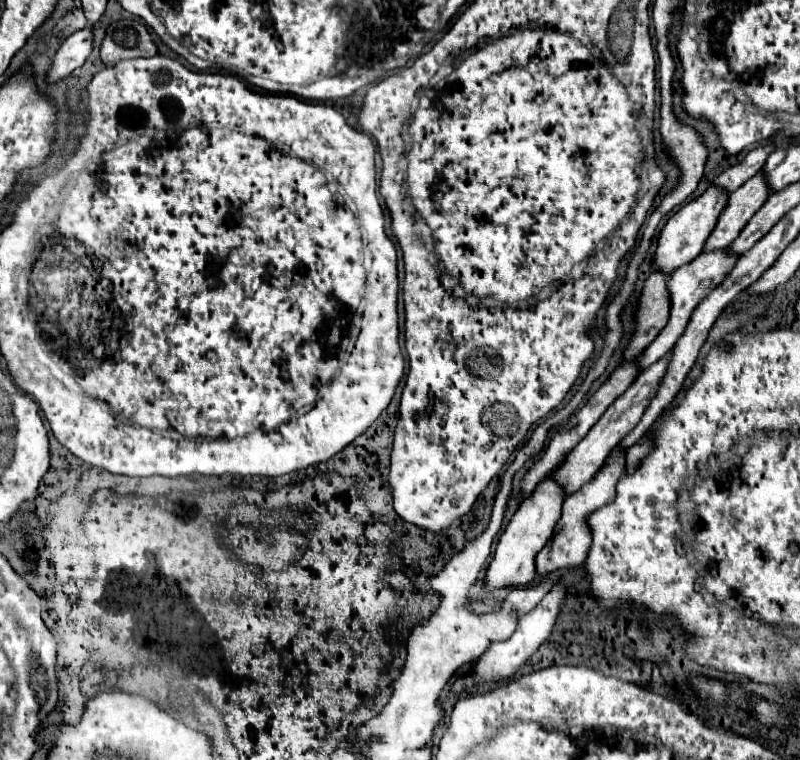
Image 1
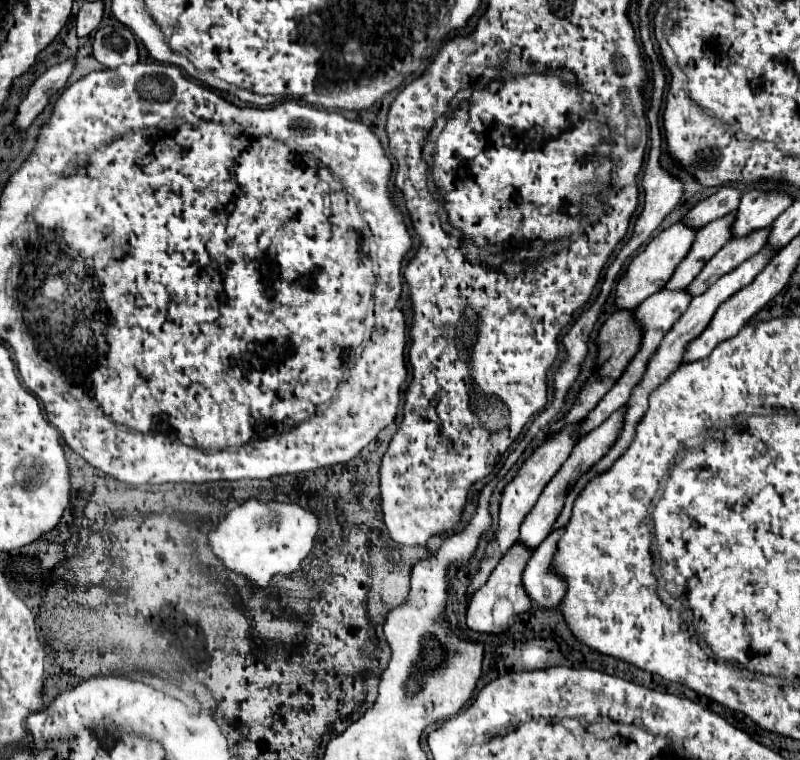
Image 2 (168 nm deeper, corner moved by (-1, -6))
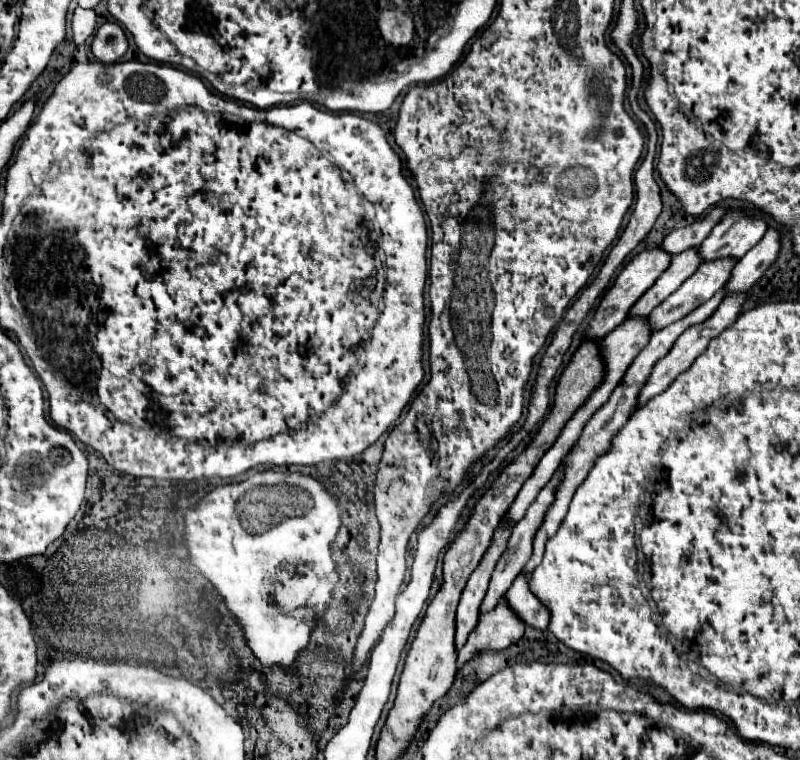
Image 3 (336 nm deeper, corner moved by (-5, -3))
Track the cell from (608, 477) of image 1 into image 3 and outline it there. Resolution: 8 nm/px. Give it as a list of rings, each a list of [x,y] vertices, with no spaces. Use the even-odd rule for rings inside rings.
[[[520,574],[514,580],[514,584],[510,586],[510,590],[506,592],[506,604],[510,606],[510,610],[514,610],[514,614],[526,626],[532,626],[536,630],[544,630],[548,626],[550,614],[540,604],[540,600],[528,590],[528,578],[526,576]]]

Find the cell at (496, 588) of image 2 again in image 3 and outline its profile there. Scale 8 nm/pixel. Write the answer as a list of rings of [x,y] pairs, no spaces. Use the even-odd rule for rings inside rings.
[[[502,598],[496,610],[480,614],[476,630],[470,634],[464,648],[458,652],[458,670],[462,670],[468,660],[472,660],[482,650],[504,650],[516,644],[524,636],[524,624],[520,618],[514,618],[514,612],[506,606]]]

